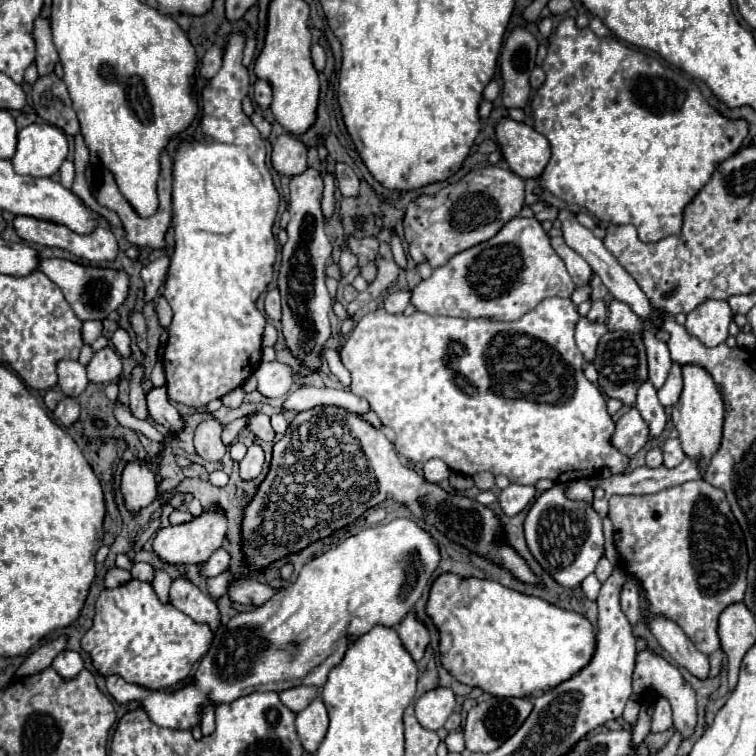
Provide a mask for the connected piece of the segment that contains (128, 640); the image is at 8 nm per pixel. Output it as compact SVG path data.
M131 579L117 589L103 589L97 599L97 611L93 617L93 627L83 635L81 649L93 659L93 667L103 677L119 675L127 683L135 683L147 689L173 689L193 673L193 665L207 653L213 641L209 625L193 623L185 613L177 611L171 603L161 603L151 583Z

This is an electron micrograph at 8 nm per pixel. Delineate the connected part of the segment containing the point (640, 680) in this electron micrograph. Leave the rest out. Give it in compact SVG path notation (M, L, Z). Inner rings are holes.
M645 651L645 655L637 655L637 663L635 663L635 673L633 673L633 691L635 693L643 693L647 689L653 689L659 697L669 699L671 709L673 709L673 725L675 729L681 733L683 739L691 739L695 733L695 725L697 725L697 703L695 703L695 691L685 683L685 679L681 677L679 669L673 667L671 663L667 663L661 655L657 655L653 651L653 655L649 655L649 651Z

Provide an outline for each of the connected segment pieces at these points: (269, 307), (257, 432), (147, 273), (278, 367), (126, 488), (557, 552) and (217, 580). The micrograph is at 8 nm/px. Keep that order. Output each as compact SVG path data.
M271 289L265 295L265 315L271 317L273 321L281 319L281 303L279 303L279 291Z
M257 413L257 415L249 417L247 429L249 429L255 437L259 437L259 439L263 439L263 441L273 441L273 439L275 439L275 433L273 433L273 429L271 429L269 417L263 415L263 413Z
M171 243L167 247L165 255L155 259L155 263L147 263L143 267L141 277L143 277L143 283L145 283L145 303L155 299L161 283L165 281L165 275L167 275L167 269L169 269L169 255L171 255Z
M261 361L253 375L257 379L257 391L263 397L285 397L291 385L295 383L293 369L277 361Z
M145 461L127 463L121 477L121 491L125 497L127 509L133 513L147 507L157 497L155 475L149 471Z
M557 483L545 491L529 509L525 519L525 539L537 563L561 585L577 587L591 575L603 557L603 523L591 503L571 501L565 497L565 485Z
M225 571L225 573L221 573L221 575L213 577L213 579L207 579L207 591L209 591L209 595L211 595L213 599L223 597L223 595L227 593L227 585L229 585L233 579L235 579L235 575L233 575L231 571Z

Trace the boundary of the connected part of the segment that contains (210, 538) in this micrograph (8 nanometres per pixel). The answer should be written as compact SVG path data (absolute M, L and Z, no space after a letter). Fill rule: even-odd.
M209 505L197 519L191 519L187 523L175 525L175 527L171 525L171 527L159 529L157 537L153 541L153 551L159 555L161 561L171 563L171 565L175 565L175 563L199 565L199 563L205 563L205 559L209 559L209 555L221 547L225 533L227 533L227 517L225 517L223 509L219 505Z

